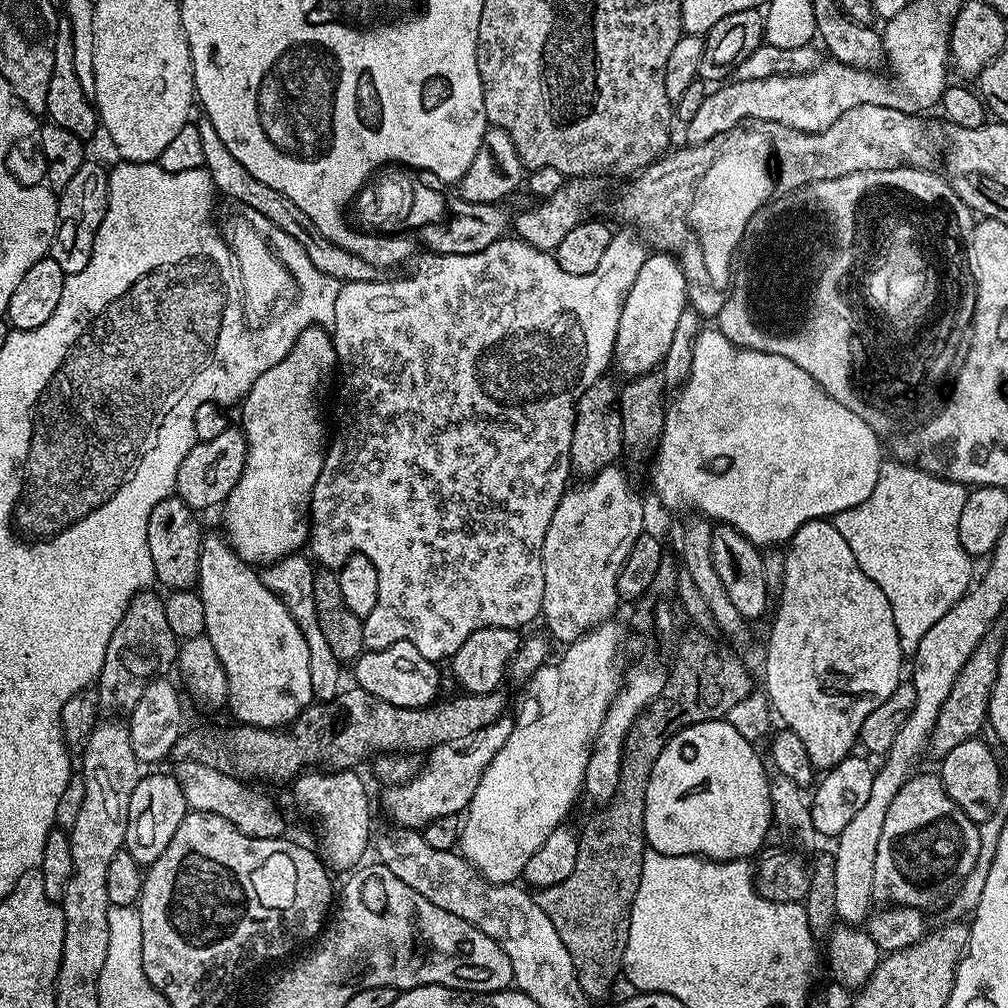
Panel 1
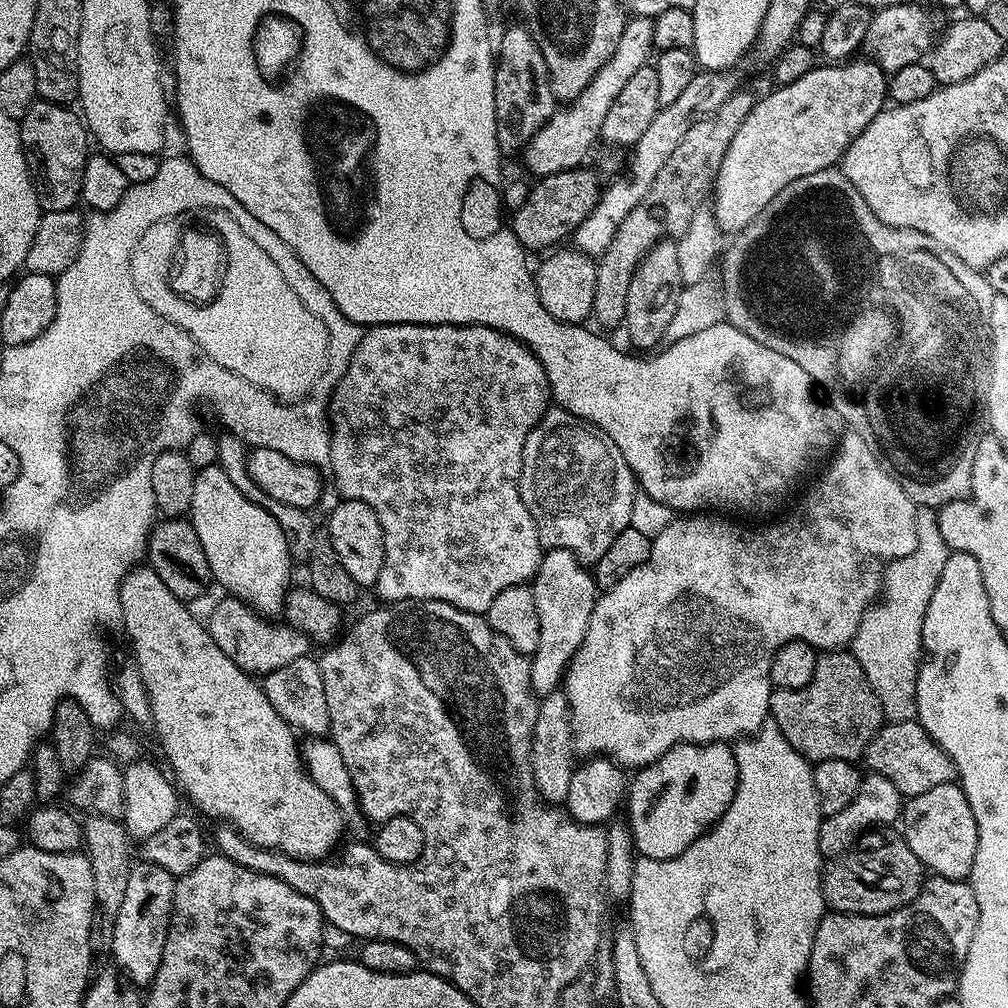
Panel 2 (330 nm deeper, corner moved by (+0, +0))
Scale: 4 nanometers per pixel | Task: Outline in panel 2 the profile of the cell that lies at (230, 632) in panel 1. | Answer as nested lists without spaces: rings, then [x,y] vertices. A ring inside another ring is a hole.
[[[217,463],[197,471],[190,519],[202,550],[206,550],[213,581],[220,583],[227,595],[236,596],[261,615],[279,617],[284,611],[284,593],[294,567],[282,526],[262,506],[250,502]]]

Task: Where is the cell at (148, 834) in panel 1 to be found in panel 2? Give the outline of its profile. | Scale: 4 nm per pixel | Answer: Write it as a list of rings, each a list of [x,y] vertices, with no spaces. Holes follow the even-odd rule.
[[[136,862],[129,870],[126,896],[118,912],[114,926],[111,959],[124,968],[124,972],[136,984],[151,985],[162,962],[162,950],[166,946],[168,927],[172,921],[172,899],[176,893],[176,880],[162,866]]]

